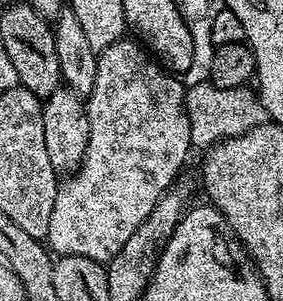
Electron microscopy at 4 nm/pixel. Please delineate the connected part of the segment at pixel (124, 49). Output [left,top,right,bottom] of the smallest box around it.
[47,37,193,265]

